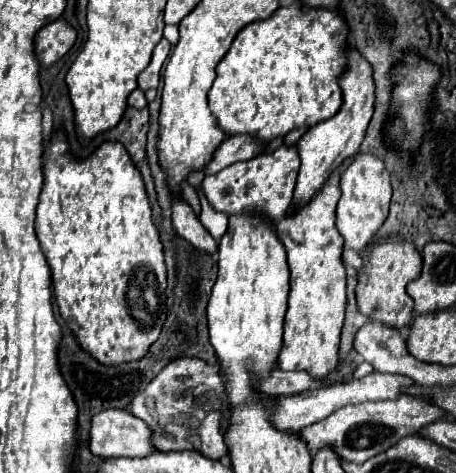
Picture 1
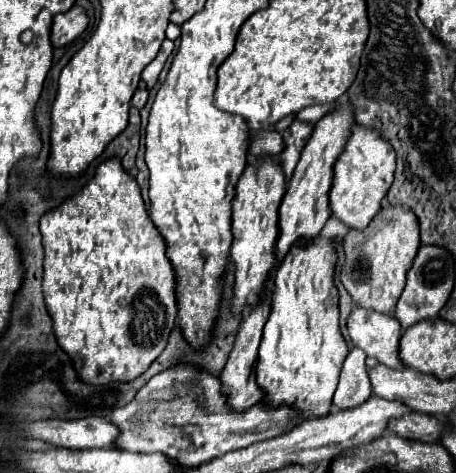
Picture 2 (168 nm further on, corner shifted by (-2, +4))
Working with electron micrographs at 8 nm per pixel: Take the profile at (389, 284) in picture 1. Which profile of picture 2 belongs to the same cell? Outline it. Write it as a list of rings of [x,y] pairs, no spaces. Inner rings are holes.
[[[387,203],[381,207],[381,213],[375,219],[383,223],[373,231],[371,227],[369,231],[357,235],[355,229],[347,231],[343,239],[345,263],[341,265],[339,279],[357,305],[379,313],[391,313],[405,287],[405,273],[411,267],[415,253],[421,245],[419,221],[409,207],[391,207]]]

